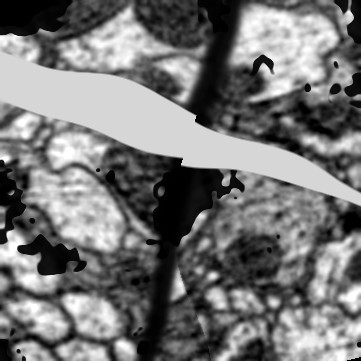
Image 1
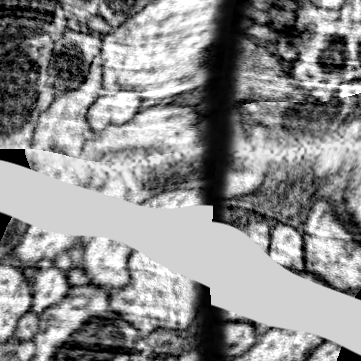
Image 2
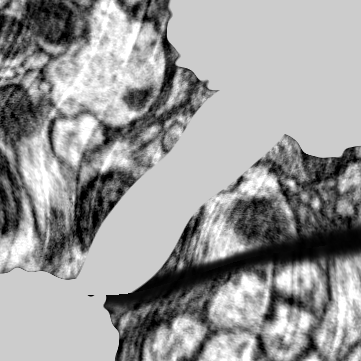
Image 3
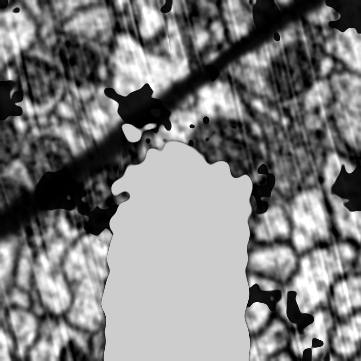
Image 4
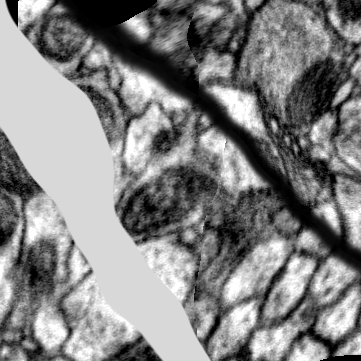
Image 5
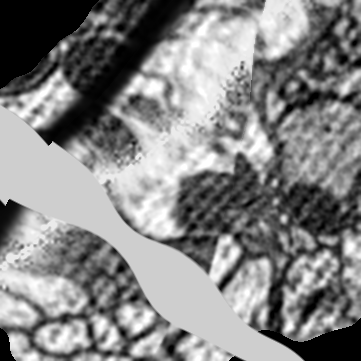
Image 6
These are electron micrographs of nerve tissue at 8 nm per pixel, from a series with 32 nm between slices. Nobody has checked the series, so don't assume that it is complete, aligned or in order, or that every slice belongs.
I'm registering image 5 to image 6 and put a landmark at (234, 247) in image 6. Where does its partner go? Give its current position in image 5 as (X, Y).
(324, 211)

